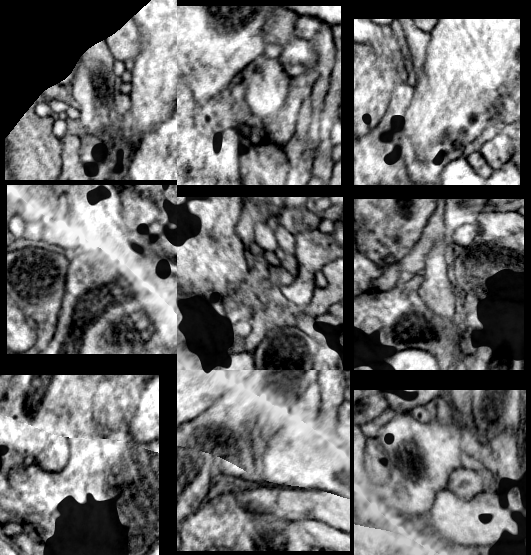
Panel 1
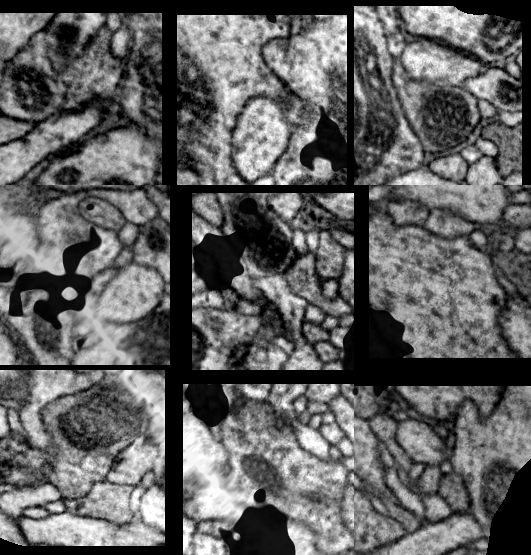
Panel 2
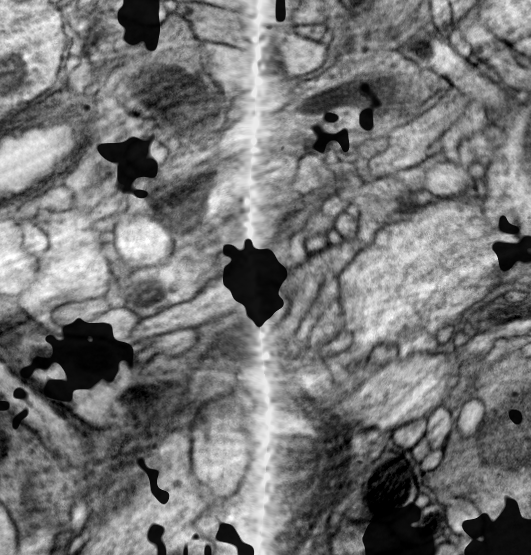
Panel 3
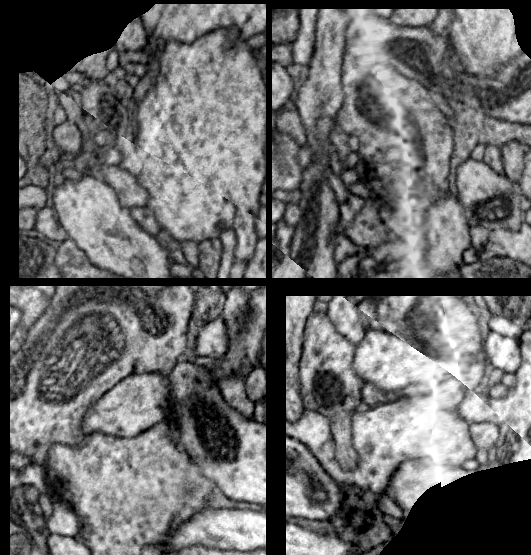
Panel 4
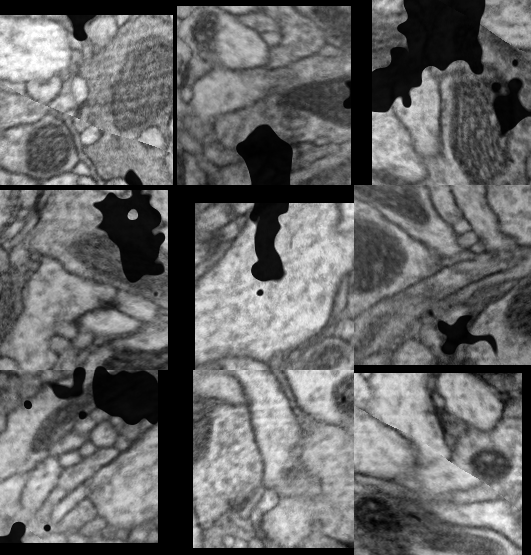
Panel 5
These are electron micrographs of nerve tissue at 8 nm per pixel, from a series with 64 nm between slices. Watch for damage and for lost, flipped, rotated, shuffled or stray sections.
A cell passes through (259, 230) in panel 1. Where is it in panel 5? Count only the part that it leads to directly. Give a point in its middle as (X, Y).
(103, 435)

